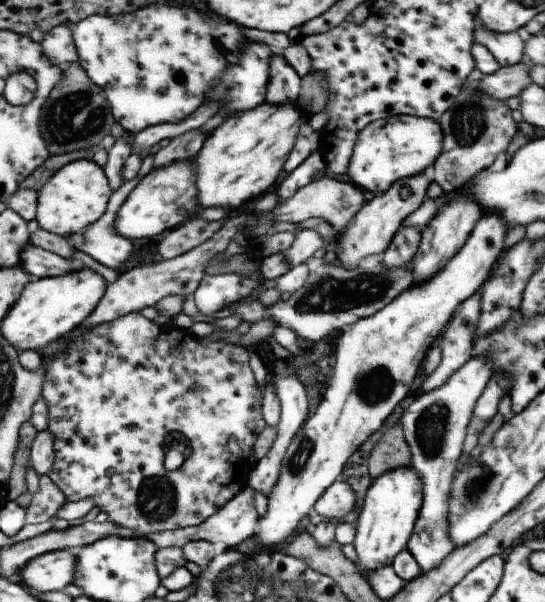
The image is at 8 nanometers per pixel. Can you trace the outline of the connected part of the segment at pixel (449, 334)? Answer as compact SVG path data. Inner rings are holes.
M481 287L476 294L465 300L449 322L442 339L442 363L416 389L415 394L441 387L456 371L473 359L473 338L481 315L482 291Z

